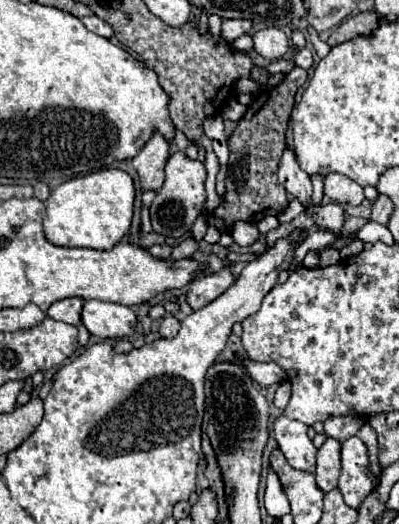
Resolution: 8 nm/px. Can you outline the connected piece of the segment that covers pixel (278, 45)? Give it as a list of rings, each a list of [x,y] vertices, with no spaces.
[[[266,27],[258,33],[254,33],[254,51],[258,55],[262,55],[268,61],[276,61],[282,59],[284,53],[288,51],[288,37],[284,35],[282,29],[278,27]]]

